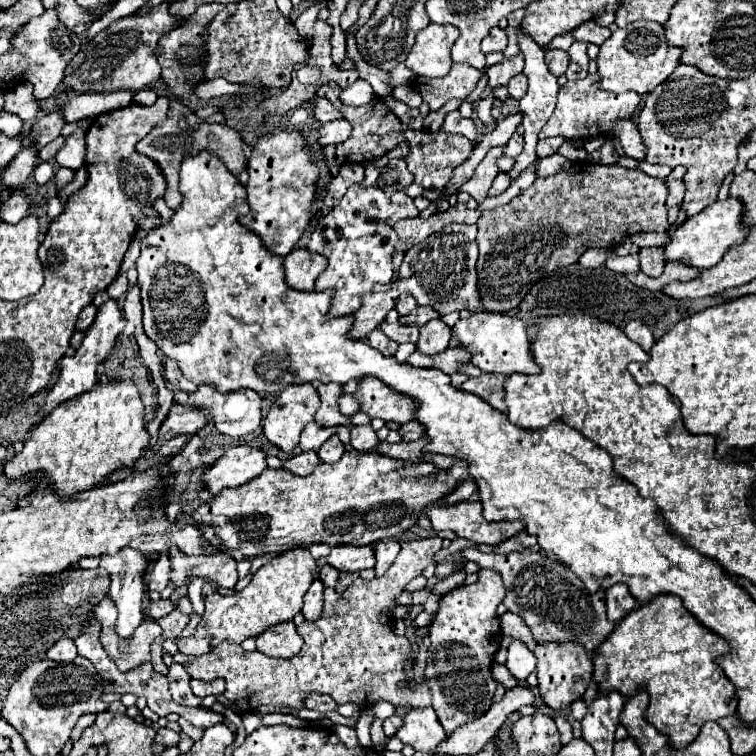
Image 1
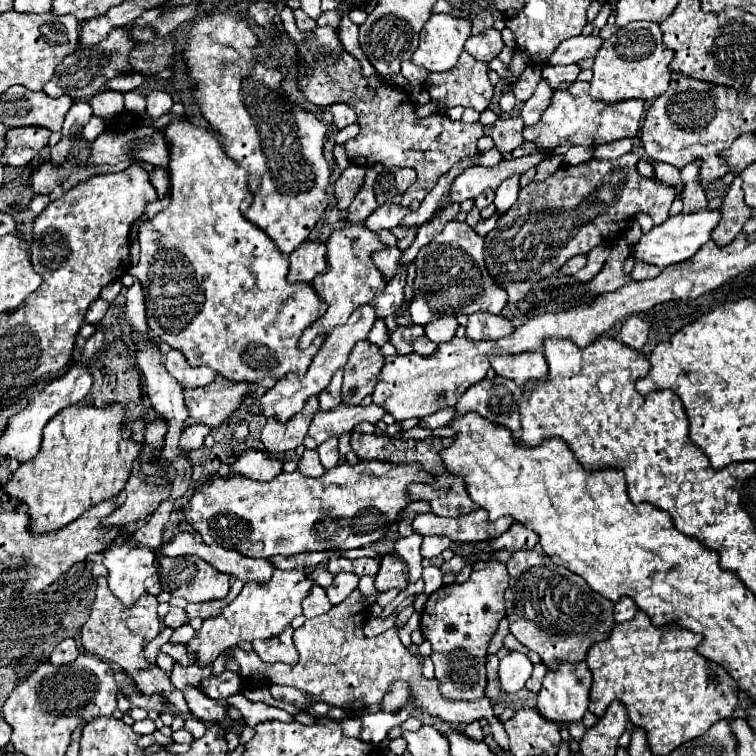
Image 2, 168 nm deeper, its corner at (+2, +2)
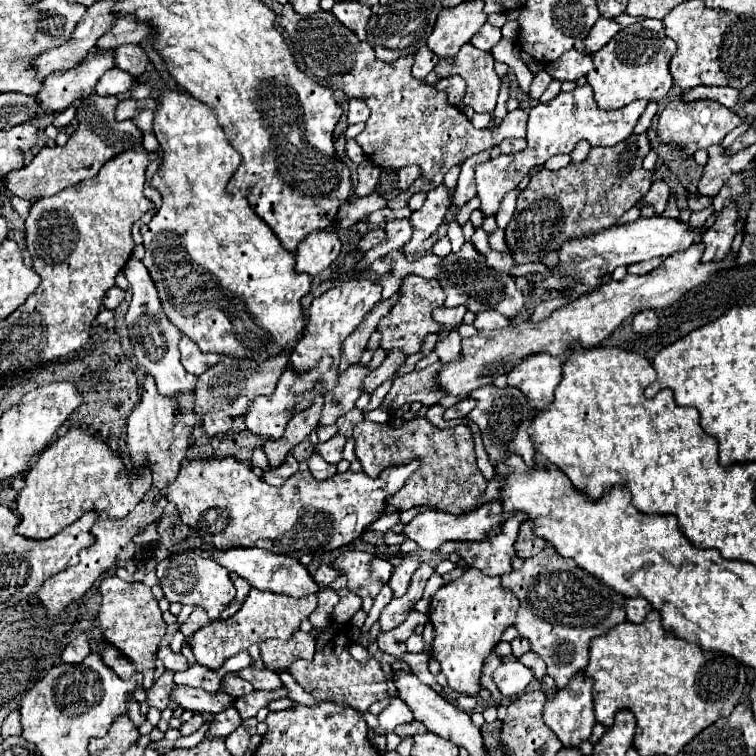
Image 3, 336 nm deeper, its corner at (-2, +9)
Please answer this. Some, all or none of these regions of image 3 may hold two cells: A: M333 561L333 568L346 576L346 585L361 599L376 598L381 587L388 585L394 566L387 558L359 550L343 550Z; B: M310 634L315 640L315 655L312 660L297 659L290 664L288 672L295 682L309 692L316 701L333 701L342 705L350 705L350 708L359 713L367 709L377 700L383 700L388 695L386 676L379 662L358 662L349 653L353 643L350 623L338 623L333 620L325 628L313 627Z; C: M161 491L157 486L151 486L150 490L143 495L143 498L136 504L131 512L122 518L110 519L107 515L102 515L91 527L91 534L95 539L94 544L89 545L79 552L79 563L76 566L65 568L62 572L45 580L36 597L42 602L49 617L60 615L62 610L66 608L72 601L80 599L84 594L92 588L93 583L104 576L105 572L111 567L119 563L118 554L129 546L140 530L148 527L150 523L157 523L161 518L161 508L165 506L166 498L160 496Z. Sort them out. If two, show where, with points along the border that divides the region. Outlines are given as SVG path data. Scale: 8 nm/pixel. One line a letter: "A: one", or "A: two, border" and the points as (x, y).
A: one
B: one
C: one

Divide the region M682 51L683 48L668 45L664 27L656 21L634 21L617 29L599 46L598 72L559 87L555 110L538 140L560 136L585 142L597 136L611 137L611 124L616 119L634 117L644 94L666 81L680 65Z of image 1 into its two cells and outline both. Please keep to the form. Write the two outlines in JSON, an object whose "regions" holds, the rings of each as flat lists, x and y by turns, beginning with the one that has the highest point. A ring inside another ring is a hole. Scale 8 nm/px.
{"regions":[[[634,21,627,27,611,33,599,46,596,64,600,76,599,86,612,93,631,91,644,96,655,86,666,81,675,67,680,65,683,48,668,45,665,30,656,21]],[[595,72,587,74,585,79,567,81,565,85,560,86,555,110,541,129,538,140,560,136,585,142,597,136,611,137,611,124,614,124,616,119,633,118,643,97,631,91,612,93,603,90,599,82,599,72]]]}

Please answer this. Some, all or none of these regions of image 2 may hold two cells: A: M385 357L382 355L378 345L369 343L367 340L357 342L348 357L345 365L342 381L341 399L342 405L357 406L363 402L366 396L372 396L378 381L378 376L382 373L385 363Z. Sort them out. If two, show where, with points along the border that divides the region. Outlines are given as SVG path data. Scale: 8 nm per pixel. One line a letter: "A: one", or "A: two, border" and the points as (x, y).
A: one

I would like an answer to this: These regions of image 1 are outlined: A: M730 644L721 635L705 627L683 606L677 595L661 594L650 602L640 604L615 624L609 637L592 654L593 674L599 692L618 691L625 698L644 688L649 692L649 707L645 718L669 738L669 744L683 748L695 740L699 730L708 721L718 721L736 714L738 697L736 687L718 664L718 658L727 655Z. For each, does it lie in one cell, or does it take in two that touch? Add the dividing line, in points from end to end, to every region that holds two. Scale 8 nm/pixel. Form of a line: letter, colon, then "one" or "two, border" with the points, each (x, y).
A: one

